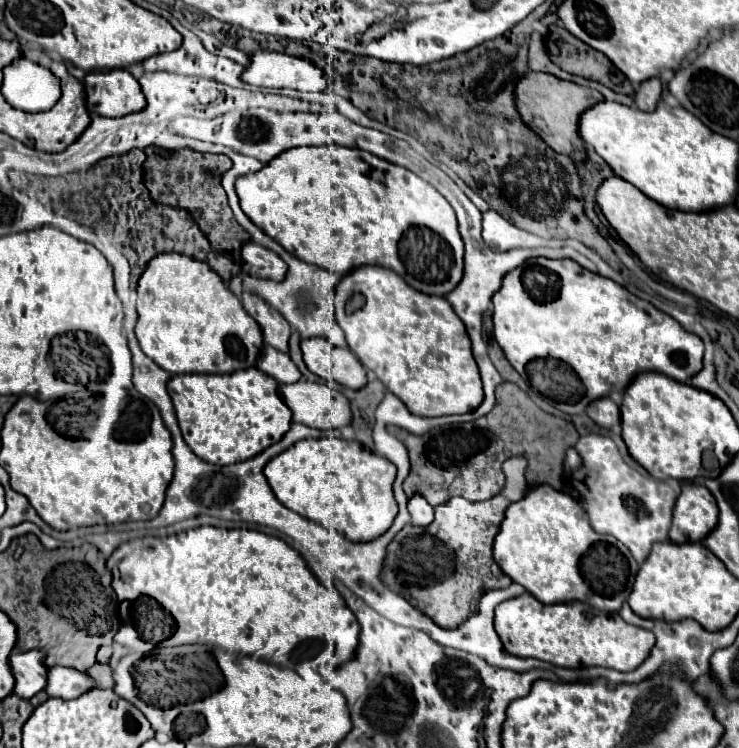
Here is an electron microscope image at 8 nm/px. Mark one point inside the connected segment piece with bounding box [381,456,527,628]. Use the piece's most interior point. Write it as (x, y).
(444, 569)

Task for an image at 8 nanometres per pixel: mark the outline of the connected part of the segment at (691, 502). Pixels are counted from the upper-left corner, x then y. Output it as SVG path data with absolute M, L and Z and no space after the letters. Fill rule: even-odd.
M693 482L681 484L681 494L673 508L669 540L673 544L701 542L719 522L719 508L713 494Z

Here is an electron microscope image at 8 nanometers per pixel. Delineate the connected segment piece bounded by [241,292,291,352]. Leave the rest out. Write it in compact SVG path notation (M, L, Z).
M243 292L241 302L243 302L245 310L249 312L249 316L253 316L255 322L261 326L265 344L273 346L281 352L289 352L289 336L291 336L289 322L285 322L285 318L281 318L281 314L277 314L277 310L273 310L269 304L265 304L261 298L257 298L249 292Z

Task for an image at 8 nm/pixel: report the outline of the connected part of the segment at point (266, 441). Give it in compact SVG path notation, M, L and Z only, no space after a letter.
M257 368L235 374L185 374L167 384L179 428L189 448L205 462L227 466L261 454L279 442L291 426L291 414L277 392L277 380Z

